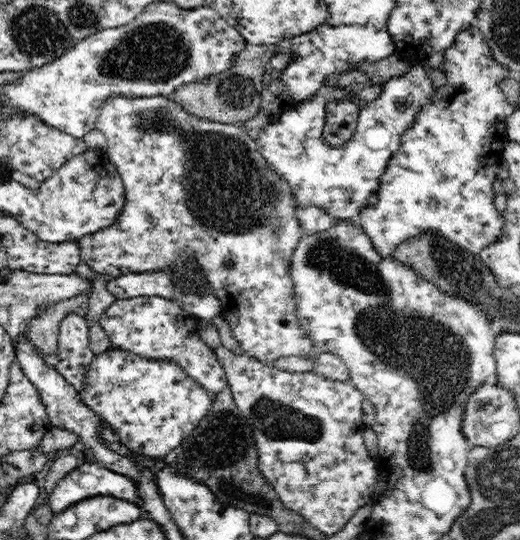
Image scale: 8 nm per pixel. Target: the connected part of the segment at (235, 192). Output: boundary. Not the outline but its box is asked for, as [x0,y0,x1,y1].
[77,94,318,365]

